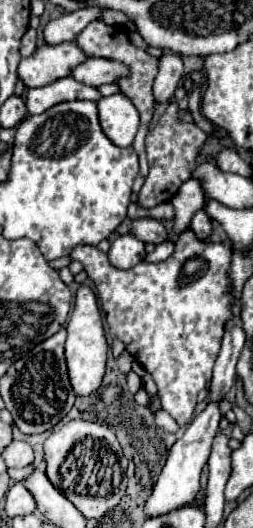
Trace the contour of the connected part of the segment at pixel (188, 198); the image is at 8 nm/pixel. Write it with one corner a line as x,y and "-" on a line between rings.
189,179
181,185
179,193
173,197
173,207
175,207
175,227
173,233
181,233
187,229
189,219
195,215
205,205
205,195
203,195
203,185
199,179

